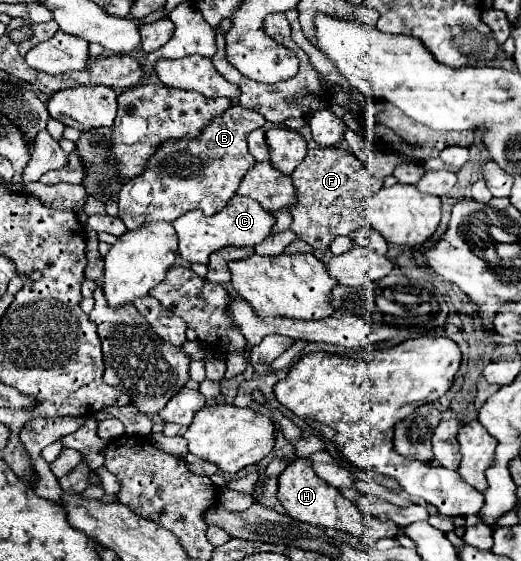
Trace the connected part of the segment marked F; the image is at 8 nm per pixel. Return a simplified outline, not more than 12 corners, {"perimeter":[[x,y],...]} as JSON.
{"perimeter":[[343,148],[309,150],[291,178],[291,230],[327,252],[367,224],[383,186]]}

